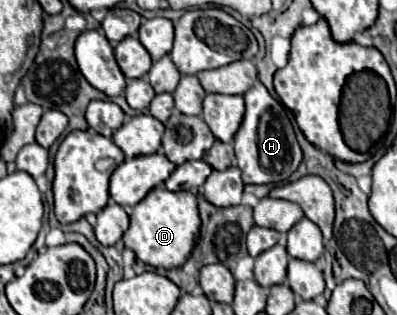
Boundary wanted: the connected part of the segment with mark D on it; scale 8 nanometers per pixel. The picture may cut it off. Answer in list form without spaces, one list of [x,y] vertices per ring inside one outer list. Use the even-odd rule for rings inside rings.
[[[154,187],[138,205],[132,207],[130,227],[122,241],[146,265],[152,265],[154,269],[174,269],[182,267],[190,257],[198,231],[200,217],[196,197],[190,191],[172,193],[166,187]]]

